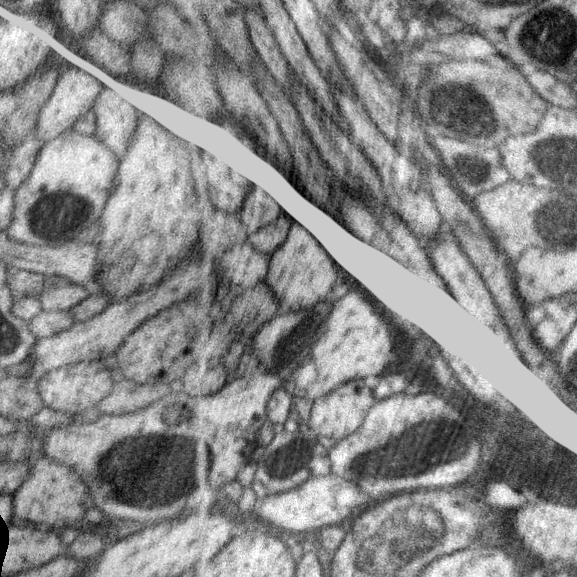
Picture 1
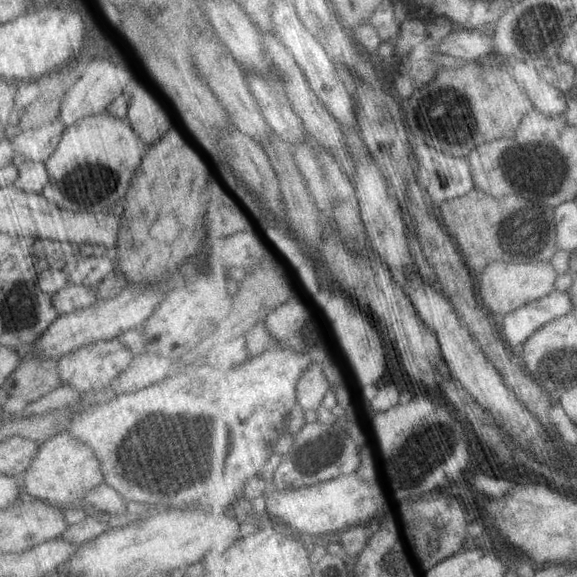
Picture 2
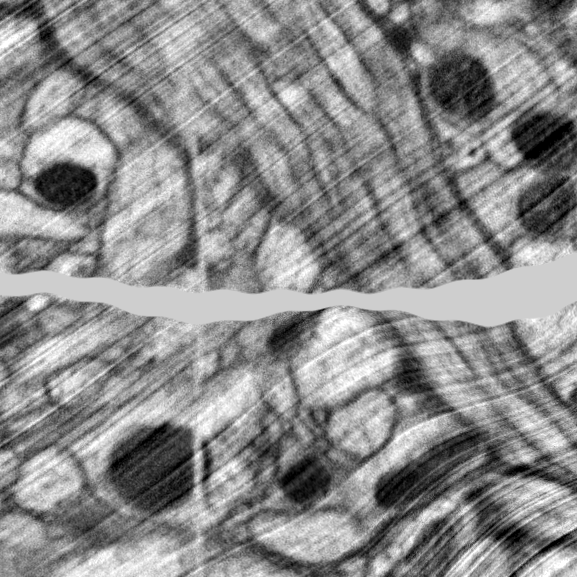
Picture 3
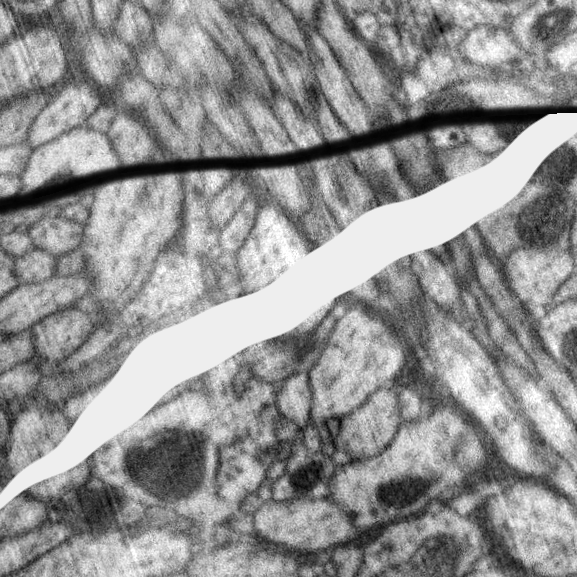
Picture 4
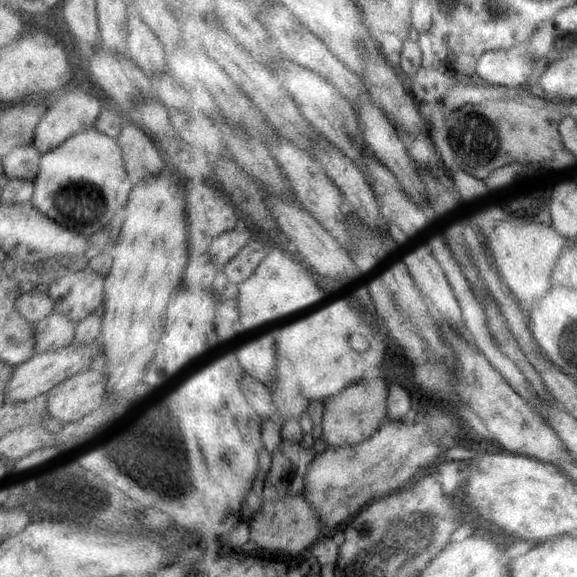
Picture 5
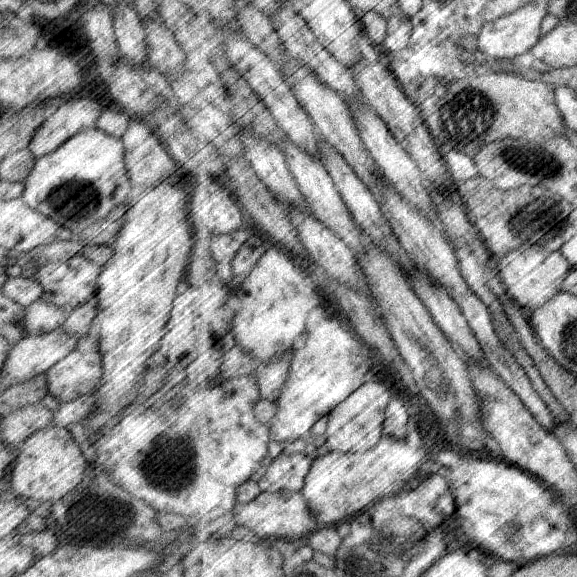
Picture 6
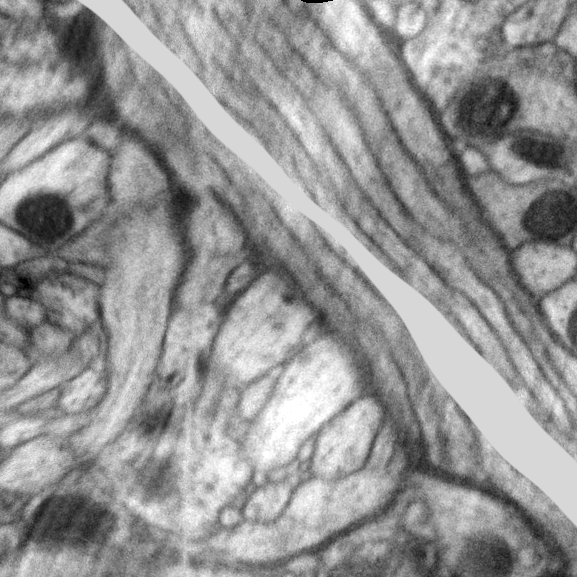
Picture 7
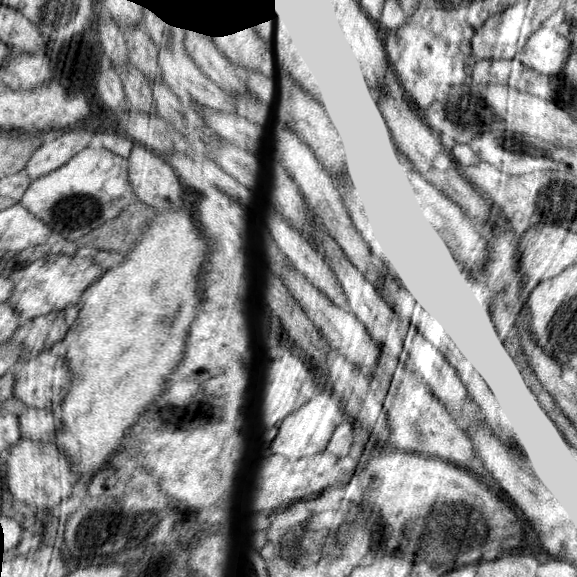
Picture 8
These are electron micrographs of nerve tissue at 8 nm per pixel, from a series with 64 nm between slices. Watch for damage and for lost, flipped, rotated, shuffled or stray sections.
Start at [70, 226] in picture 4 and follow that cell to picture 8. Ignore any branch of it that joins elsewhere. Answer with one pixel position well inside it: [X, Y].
[49, 285]

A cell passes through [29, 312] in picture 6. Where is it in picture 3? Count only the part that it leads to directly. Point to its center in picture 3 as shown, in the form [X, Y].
[53, 320]

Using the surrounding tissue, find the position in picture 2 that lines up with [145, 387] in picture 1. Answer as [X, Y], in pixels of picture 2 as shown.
[165, 360]

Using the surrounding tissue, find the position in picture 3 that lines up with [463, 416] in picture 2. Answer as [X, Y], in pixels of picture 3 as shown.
[490, 429]

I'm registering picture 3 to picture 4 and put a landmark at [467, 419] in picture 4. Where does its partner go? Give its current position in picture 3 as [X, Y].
[466, 431]

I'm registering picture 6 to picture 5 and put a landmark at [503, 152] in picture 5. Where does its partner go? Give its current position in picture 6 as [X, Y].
[495, 129]

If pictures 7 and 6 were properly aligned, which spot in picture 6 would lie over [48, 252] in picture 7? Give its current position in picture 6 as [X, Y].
[70, 235]

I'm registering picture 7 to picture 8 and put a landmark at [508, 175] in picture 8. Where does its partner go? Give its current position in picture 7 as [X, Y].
[508, 185]

